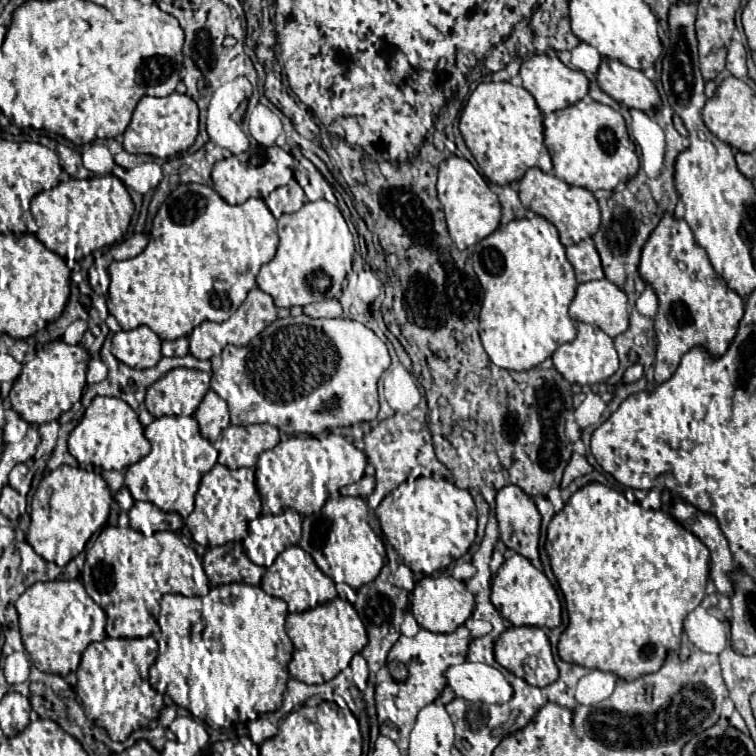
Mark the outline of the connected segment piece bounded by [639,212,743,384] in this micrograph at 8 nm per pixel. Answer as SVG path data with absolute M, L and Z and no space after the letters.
M665 212L641 250L639 274L659 298L659 310L655 316L657 358L653 376L657 384L669 380L677 370L681 356L697 344L705 346L713 356L725 354L743 316L743 298L713 270L707 252L695 244L693 232L685 220Z

